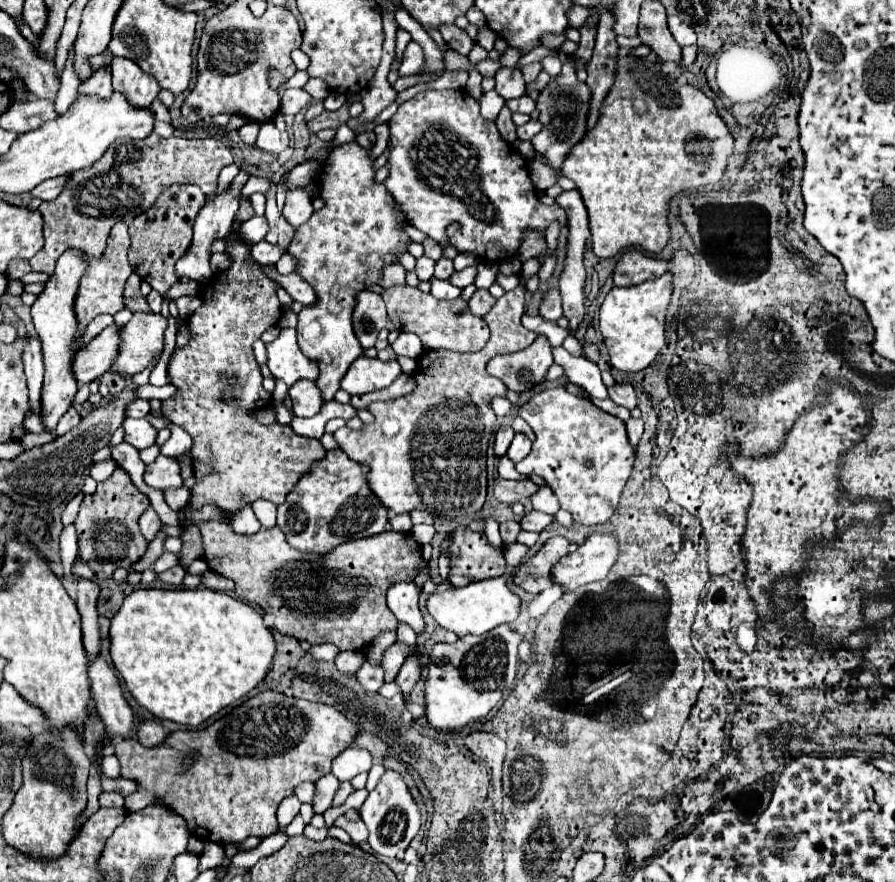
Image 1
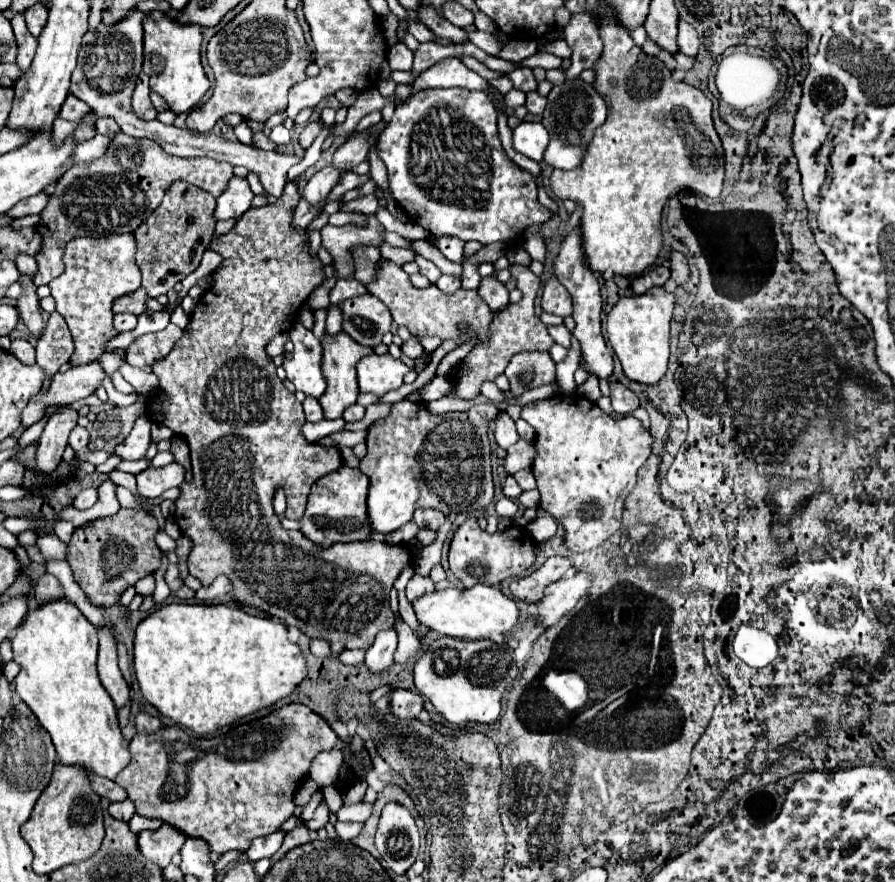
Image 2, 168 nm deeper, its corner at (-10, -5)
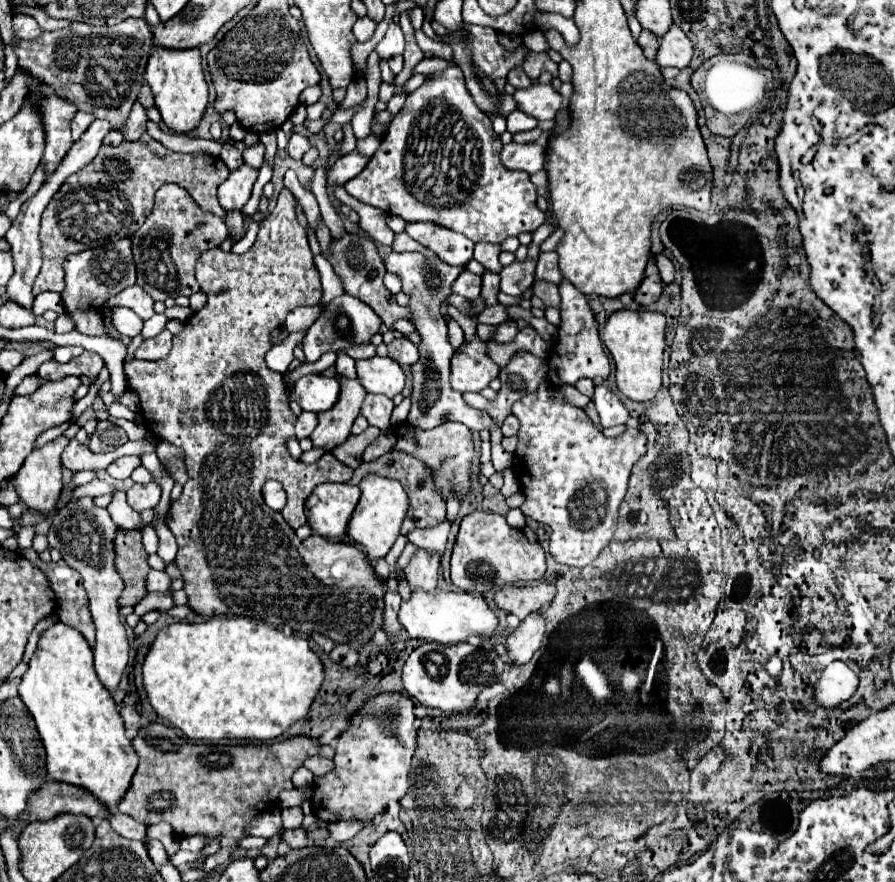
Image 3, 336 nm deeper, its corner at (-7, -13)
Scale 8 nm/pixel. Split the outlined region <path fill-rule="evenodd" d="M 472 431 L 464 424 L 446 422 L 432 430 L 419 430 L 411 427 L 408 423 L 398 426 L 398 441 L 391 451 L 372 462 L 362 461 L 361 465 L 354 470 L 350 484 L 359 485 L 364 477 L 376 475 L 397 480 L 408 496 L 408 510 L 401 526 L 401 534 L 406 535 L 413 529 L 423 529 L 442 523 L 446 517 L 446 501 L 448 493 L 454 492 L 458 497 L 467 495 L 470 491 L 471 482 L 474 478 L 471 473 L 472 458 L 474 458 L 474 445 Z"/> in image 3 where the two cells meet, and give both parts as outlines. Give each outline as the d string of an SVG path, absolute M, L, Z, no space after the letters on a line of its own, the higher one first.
M446 422L432 430L419 430L411 427L408 423L398 426L398 441L394 446L396 450L403 450L419 457L419 460L430 466L434 472L434 480L442 496L447 498L448 493L454 492L458 497L467 495L470 491L471 482L474 478L471 473L472 458L474 458L474 445L472 431L464 424Z
M391 449L387 454L373 460L372 462L362 461L361 465L354 470L350 484L359 485L364 477L376 475L397 480L408 496L408 510L405 520L401 526L401 534L406 535L413 529L423 529L436 526L442 523L446 517L446 501L442 492L438 490L438 485L434 480L434 472L419 457L407 453L403 450Z

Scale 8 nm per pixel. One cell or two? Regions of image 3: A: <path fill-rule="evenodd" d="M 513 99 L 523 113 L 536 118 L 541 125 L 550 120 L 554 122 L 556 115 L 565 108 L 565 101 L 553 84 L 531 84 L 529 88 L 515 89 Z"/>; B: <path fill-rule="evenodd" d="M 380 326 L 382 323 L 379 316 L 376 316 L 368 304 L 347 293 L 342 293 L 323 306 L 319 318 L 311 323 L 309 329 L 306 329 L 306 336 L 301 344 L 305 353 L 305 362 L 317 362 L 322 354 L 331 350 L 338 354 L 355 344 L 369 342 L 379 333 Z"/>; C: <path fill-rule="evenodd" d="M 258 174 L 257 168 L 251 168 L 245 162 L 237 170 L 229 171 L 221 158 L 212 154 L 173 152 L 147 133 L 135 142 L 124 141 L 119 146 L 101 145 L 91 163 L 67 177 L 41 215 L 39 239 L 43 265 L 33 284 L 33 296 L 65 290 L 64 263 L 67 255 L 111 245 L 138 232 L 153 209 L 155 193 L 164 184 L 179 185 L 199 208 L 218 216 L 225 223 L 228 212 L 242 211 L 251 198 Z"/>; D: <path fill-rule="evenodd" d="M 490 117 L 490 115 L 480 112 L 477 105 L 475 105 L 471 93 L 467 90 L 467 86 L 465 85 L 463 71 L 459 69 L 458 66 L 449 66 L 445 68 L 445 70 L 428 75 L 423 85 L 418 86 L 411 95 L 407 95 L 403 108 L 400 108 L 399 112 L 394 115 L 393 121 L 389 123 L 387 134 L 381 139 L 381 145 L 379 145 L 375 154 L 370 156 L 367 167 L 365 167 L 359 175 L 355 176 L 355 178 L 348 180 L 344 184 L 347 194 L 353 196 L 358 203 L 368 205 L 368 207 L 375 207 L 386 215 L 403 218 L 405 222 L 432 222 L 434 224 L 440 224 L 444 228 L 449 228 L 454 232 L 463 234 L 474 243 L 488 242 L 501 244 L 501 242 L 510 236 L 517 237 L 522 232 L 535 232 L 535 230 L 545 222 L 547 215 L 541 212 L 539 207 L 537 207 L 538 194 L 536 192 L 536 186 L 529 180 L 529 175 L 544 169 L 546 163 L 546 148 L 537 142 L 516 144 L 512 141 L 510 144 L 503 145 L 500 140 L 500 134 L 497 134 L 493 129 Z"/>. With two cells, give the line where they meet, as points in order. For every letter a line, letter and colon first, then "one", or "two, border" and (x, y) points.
A: one
B: one
C: two, border (230, 171), (217, 187), (217, 200), (227, 213)
D: two, border (504, 145), (499, 152), (500, 162), (508, 170), (520, 170), (528, 175)

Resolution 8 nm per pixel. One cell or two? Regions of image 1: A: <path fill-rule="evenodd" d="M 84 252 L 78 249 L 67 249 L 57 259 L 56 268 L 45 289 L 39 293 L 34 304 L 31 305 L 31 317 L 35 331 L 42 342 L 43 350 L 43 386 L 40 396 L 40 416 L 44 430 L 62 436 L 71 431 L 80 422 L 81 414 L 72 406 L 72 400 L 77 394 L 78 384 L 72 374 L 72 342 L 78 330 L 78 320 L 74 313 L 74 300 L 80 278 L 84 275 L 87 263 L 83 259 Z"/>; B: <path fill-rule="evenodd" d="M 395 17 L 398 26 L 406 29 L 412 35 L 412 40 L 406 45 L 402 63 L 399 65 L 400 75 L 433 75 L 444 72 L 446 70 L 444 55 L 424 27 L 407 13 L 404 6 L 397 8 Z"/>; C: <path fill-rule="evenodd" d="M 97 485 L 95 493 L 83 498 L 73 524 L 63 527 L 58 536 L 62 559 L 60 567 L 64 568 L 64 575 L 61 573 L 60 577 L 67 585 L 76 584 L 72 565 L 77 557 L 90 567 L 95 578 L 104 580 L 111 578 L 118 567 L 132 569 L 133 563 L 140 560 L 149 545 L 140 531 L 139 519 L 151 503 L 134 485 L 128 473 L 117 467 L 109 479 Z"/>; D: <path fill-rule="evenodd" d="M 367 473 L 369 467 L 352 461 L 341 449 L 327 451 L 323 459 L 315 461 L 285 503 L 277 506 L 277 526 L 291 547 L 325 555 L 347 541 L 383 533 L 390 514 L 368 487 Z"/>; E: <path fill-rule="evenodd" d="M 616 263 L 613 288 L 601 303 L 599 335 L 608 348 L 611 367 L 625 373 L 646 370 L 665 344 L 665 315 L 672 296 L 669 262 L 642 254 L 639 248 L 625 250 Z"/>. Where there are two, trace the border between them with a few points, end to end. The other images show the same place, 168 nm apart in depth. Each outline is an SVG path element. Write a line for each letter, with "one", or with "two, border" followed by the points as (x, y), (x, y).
A: two, border (71, 406), (59, 419), (54, 432)
B: two, border (412, 40), (422, 49), (424, 64), (418, 71), (419, 73)
C: two, border (73, 524), (77, 533), (78, 556)
D: one
E: two, border (668, 272), (666, 271), (656, 278), (644, 280), (639, 284), (613, 286)

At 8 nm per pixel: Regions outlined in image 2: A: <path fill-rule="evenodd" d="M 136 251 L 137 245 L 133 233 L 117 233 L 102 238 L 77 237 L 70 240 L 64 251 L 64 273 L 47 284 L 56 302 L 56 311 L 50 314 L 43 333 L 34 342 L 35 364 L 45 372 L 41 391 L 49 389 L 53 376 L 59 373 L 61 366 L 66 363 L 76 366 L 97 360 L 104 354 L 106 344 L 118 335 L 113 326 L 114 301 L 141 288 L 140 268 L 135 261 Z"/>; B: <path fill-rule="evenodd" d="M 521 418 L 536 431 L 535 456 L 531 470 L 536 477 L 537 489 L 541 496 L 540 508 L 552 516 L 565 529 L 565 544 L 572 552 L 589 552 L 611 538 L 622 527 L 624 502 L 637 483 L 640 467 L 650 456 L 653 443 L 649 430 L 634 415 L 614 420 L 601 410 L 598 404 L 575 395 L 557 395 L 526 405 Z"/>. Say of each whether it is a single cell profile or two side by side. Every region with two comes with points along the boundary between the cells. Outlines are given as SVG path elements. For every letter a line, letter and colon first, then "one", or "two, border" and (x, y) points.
A: two, border (55, 311), (62, 316), (72, 338), (74, 347), (69, 357), (69, 362)
B: one

